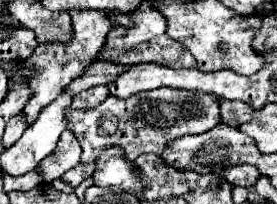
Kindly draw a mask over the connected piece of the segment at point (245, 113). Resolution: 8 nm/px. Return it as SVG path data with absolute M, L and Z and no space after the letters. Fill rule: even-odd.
M219 98L219 106L221 106L221 122L225 122L227 126L239 128L243 122L249 122L253 118L253 108L247 102Z

